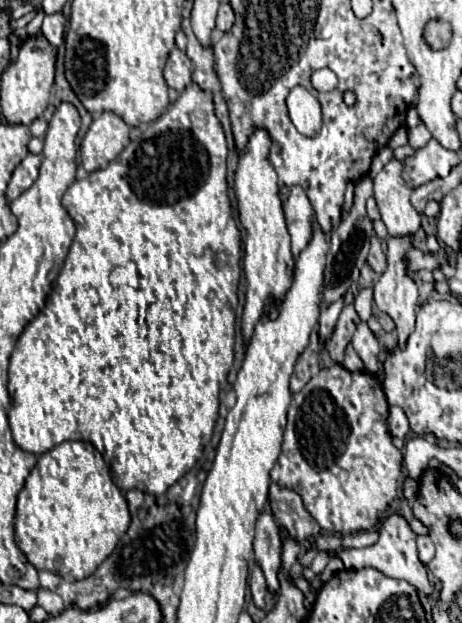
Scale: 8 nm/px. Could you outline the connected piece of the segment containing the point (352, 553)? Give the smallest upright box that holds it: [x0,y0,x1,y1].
[330,514,434,594]

